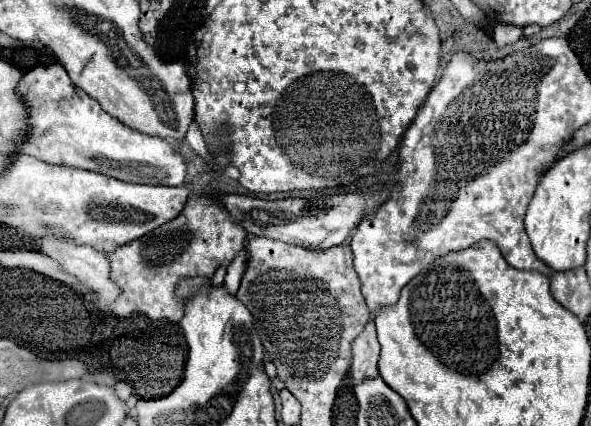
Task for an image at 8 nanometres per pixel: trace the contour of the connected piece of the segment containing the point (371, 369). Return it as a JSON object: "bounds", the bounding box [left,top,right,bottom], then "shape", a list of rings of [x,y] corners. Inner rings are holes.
{"bounds":[351,322,379,384],"shape":[[[367,322],[363,332],[353,340],[353,366],[351,366],[351,378],[355,384],[377,378],[379,362],[379,340],[375,334],[375,324]]]}

